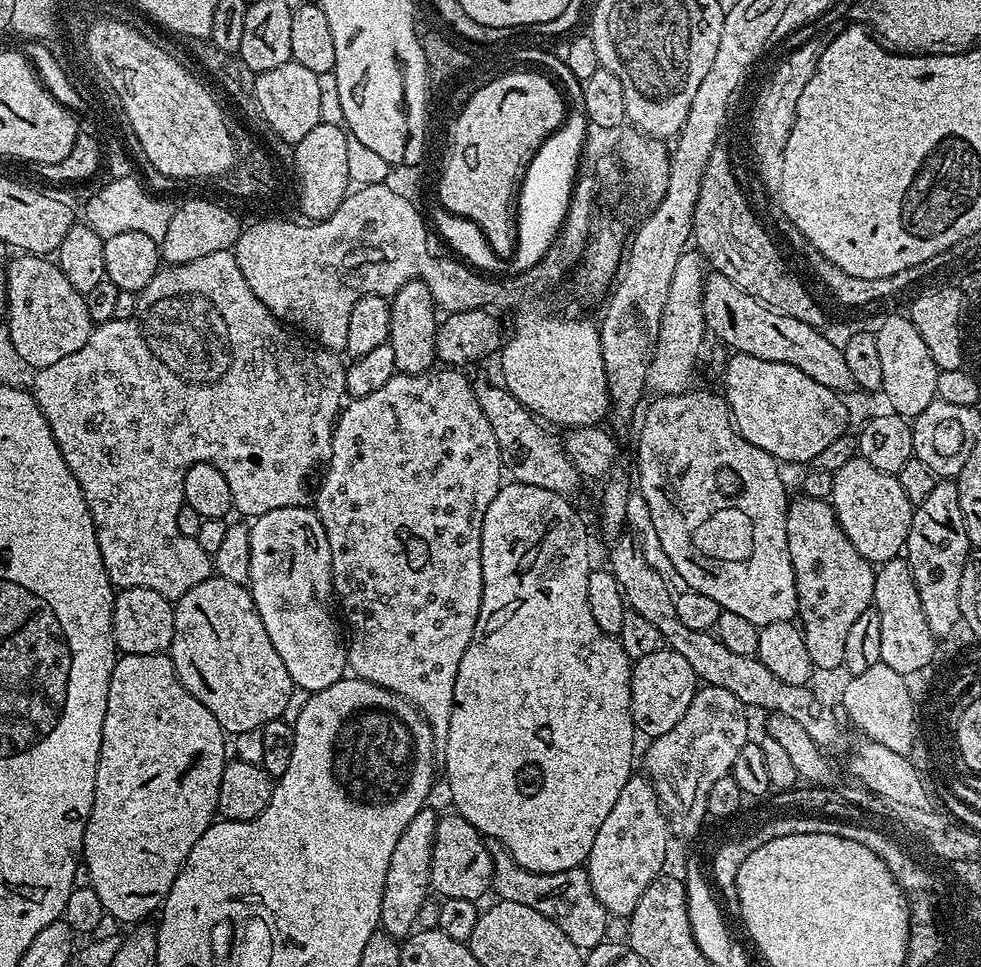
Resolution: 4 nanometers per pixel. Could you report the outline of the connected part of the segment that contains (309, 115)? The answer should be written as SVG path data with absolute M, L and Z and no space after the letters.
M292 59L287 60L282 66L274 66L274 70L261 72L256 77L256 102L263 117L263 123L267 127L270 126L269 129L281 136L289 145L295 146L298 142L302 142L302 138L306 138L306 134L310 134L314 126L321 124L318 114L319 81L320 78L314 74L314 70L306 70L306 66L298 66Z

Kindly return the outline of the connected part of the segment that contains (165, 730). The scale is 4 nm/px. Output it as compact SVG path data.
M163 652L154 654L121 655L117 659L114 670L110 674L110 690L106 698L106 718L102 722L102 750L98 758L98 774L94 786L94 806L90 810L88 825L84 828L84 854L82 863L90 868L92 889L98 894L105 913L120 920L121 925L132 926L144 922L148 915L155 913L163 905L190 850L194 850L194 842L206 834L208 827L218 816L218 786L222 782L222 770L226 763L226 733L223 726L182 686L178 674L172 665L171 655Z

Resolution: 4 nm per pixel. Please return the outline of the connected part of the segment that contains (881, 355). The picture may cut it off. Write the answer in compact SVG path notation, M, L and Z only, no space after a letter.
M904 314L889 315L881 322L880 328L875 329L878 358L882 362L881 391L891 411L912 420L937 397L940 369L934 358L930 358L930 350L926 350L926 342L922 342L922 334L918 334L911 318Z

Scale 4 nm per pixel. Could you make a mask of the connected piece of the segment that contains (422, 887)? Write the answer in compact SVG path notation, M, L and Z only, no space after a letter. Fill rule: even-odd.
M426 806L410 818L406 830L394 845L394 854L390 857L390 867L386 869L386 886L382 886L382 910L380 911L380 928L391 936L407 938L417 927L416 919L430 897L430 862L434 846L434 830L438 812L432 806Z

